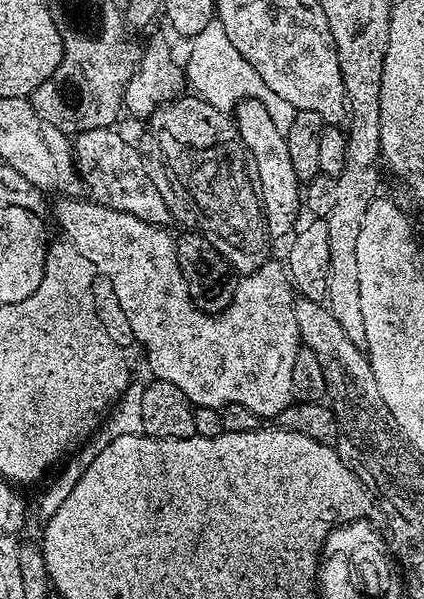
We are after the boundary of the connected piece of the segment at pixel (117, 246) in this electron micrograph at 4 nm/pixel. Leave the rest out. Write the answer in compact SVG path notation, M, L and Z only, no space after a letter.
M61 196L56 199L57 203L53 206L53 214L57 217L57 222L61 225L61 230L63 233L64 241L71 243L73 247L79 252L83 252L83 256L87 258L87 260L91 260L91 264L93 265L94 271L97 274L102 274L103 276L107 276L107 280L111 280L111 284L115 284L115 296L119 296L119 304L123 307L123 312L127 312L127 320L131 320L131 332L133 333L136 345L139 347L145 346L145 358L149 361L149 366L153 369L152 377L154 379L160 380L162 382L170 382L171 384L175 384L175 388L179 388L179 392L183 392L183 396L187 396L187 400L193 403L194 407L206 406L207 408L211 408L212 410L220 410L222 406L230 406L231 404L239 404L243 408L247 408L251 413L260 416L262 419L268 420L272 414L280 415L283 411L285 411L289 405L293 402L293 393L291 392L291 367L295 364L295 356L297 355L299 349L299 339L297 336L297 325L295 324L295 312L293 311L293 302L291 301L291 297L289 298L291 283L289 280L289 276L284 265L281 266L276 260L270 260L264 262L259 269L255 272L251 272L250 274L244 275L236 283L235 289L233 291L233 299L231 300L231 304L228 306L223 313L218 314L216 316L212 314L202 314L201 311L197 310L193 307L193 302L189 299L189 293L187 292L187 288L183 284L183 272L179 272L179 260L177 259L177 243L175 241L174 235L169 235L170 232L168 229L162 228L160 226L152 226L151 224L147 224L136 218L135 216L131 216L128 212L119 212L118 210L113 210L109 206L102 206L100 201L97 200L88 200L89 202L81 201L83 199L75 197L75 196Z

